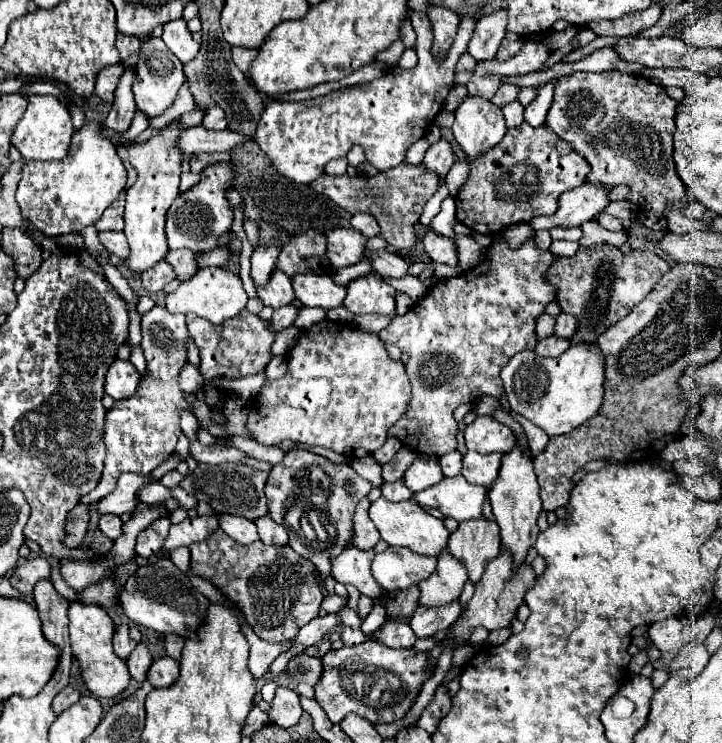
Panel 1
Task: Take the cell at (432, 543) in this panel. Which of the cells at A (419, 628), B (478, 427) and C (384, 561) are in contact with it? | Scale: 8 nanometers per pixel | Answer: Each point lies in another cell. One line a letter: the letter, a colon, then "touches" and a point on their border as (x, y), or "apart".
A: apart
B: apart
C: touches (412, 551)

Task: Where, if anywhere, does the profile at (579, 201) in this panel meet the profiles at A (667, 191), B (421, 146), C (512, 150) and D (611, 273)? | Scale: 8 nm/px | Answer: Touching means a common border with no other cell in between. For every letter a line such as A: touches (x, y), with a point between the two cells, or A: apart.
A: touches (598, 185)
B: apart
C: touches (557, 202)
D: apart

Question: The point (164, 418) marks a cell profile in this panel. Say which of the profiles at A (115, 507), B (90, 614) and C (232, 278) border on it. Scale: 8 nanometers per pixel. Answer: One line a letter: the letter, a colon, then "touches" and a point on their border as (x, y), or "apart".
A: touches (120, 475)
B: apart
C: touches (173, 312)

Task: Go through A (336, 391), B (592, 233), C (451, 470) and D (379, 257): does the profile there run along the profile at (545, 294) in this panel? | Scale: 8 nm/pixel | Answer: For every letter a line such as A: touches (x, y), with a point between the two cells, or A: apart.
A: touches (408, 403)
B: apart
C: touches (447, 452)
D: apart

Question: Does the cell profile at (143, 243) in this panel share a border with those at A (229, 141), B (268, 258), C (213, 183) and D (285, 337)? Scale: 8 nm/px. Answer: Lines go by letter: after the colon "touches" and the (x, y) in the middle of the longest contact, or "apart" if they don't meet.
A: touches (177, 144)
B: apart
C: touches (165, 222)
D: apart

